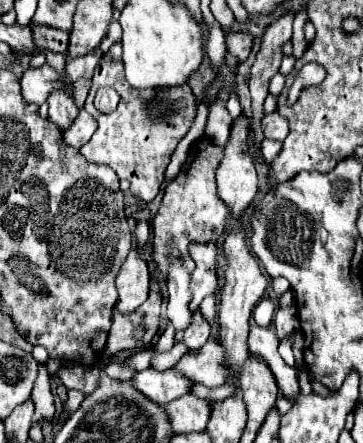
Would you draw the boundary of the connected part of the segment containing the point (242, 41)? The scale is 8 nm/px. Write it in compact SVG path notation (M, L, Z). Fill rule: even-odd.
M229 33L227 35L227 51L237 55L239 61L245 61L253 49L253 35L251 33Z

